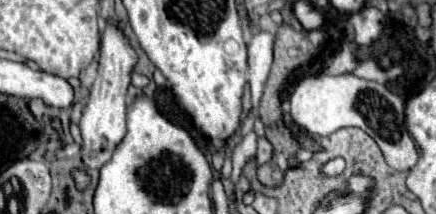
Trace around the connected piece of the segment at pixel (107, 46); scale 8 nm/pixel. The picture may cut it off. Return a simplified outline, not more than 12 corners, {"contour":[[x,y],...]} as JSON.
{"contour":[[116,22],[82,110],[82,162],[102,168],[126,134],[136,52]]}

